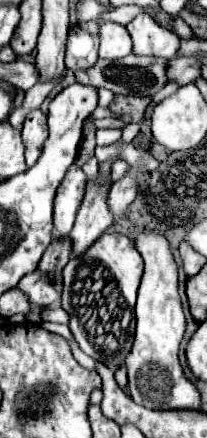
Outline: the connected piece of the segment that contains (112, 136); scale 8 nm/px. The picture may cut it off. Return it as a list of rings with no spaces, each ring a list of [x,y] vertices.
[[[97,130],[97,146],[109,146],[121,138],[121,130]]]

